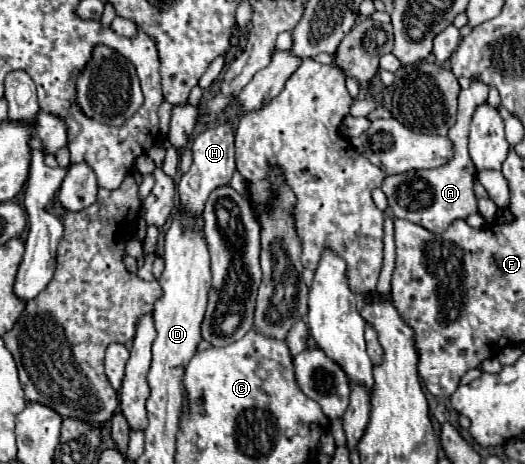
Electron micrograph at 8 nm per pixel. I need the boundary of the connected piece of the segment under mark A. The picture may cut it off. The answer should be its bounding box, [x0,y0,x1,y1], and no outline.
[381,81,489,233]

